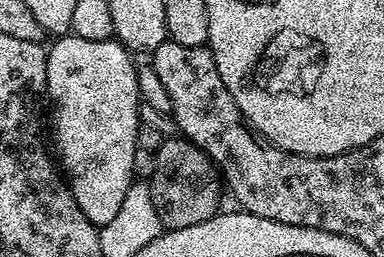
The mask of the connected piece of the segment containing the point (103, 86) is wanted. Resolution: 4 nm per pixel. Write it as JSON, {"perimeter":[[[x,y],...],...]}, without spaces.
{"perimeter":[[[60,36],[53,42],[56,43],[46,50],[46,94],[49,99],[52,97],[55,153],[63,173],[70,179],[78,208],[86,212],[86,220],[99,228],[114,220],[134,181],[132,165],[141,123],[138,66],[132,63],[133,55],[115,40],[103,42]]]}

